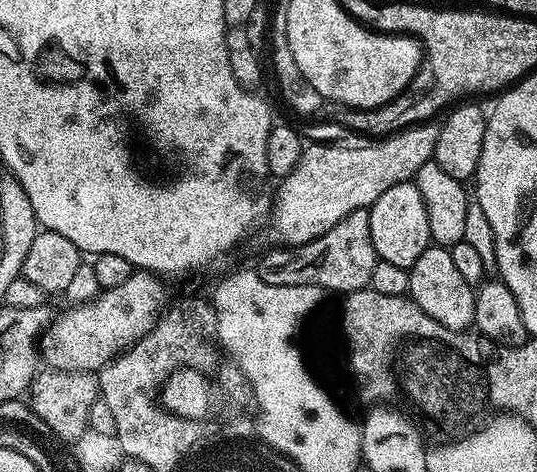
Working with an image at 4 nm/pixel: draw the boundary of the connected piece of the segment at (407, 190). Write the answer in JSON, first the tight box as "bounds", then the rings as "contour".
{"bounds":[368,180,431,270],"contour":[[[410,180],[387,188],[387,192],[383,192],[383,196],[379,196],[379,200],[375,200],[375,204],[368,207],[368,211],[371,220],[371,244],[375,244],[375,252],[380,261],[399,264],[399,268],[408,270],[431,245],[431,224],[427,224],[427,208],[423,204],[423,196],[419,194],[416,181]]]}

